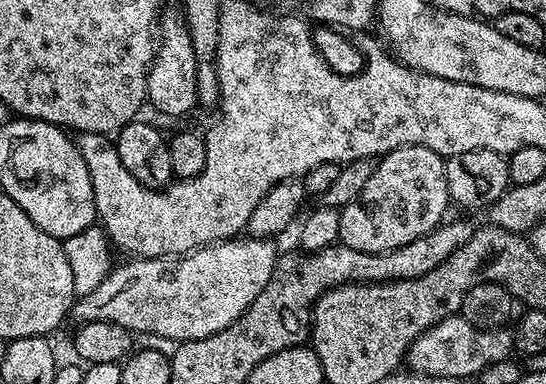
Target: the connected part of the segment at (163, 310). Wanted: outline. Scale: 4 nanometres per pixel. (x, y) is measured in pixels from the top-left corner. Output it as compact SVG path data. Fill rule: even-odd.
M244 235L239 239L207 245L191 255L128 259L125 265L117 264L106 275L106 279L102 279L102 283L90 291L90 295L76 298L70 314L71 320L76 320L76 323L109 321L132 330L136 335L162 335L178 343L206 339L230 327L230 323L238 320L248 310L250 303L258 299L266 283L270 283L278 268L278 252L274 242L272 239Z

